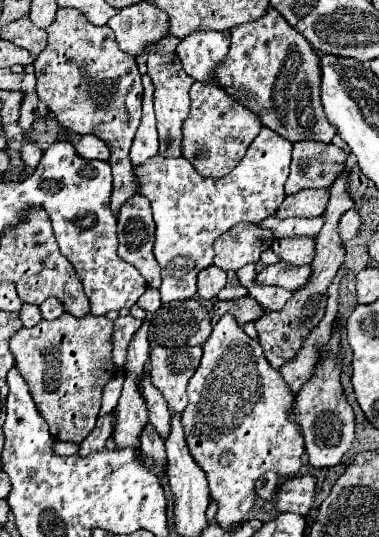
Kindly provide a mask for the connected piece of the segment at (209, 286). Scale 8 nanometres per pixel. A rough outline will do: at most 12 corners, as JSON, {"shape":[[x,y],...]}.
{"shape":[[208,266],[198,274],[198,296],[212,300],[226,284],[226,272]]}

